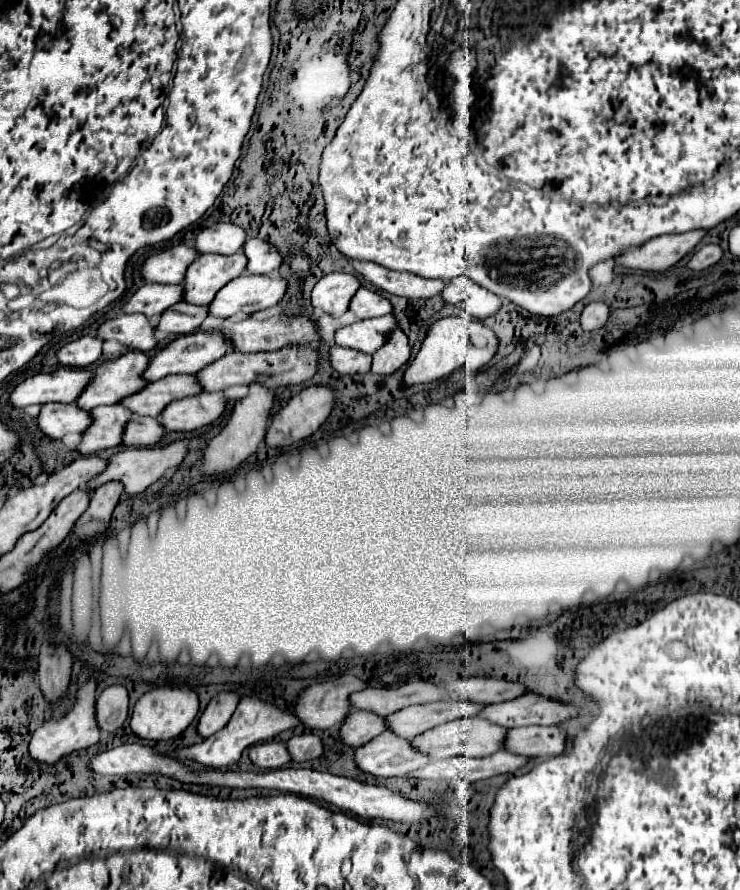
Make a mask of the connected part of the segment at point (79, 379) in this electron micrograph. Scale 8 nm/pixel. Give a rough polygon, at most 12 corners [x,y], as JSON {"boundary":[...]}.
{"boundary":[[59,368],[11,394],[15,408],[75,402],[95,374]]}

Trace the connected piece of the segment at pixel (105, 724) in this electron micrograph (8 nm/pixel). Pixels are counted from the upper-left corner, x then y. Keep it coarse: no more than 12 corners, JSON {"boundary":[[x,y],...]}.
{"boundary":[[109,686],[97,698],[103,732],[115,732],[127,720],[125,686]]}

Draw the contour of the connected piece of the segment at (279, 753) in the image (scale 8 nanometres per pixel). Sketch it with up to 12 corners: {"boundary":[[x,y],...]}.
{"boundary":[[283,742],[249,749],[257,768],[277,770],[291,762]]}

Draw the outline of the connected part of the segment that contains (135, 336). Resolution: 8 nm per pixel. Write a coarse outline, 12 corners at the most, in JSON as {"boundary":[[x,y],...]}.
{"boundary":[[121,314],[97,330],[103,340],[149,352],[155,326],[143,314]]}

